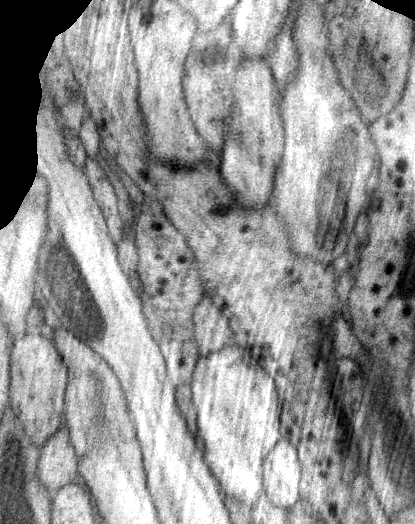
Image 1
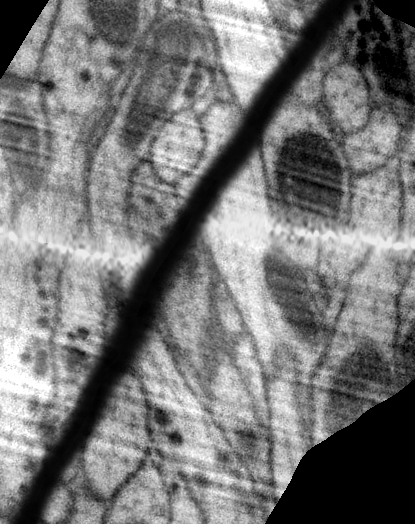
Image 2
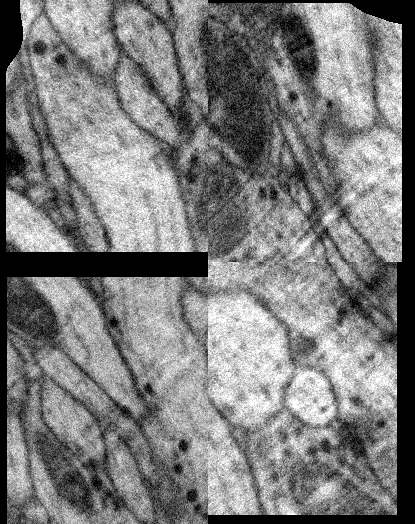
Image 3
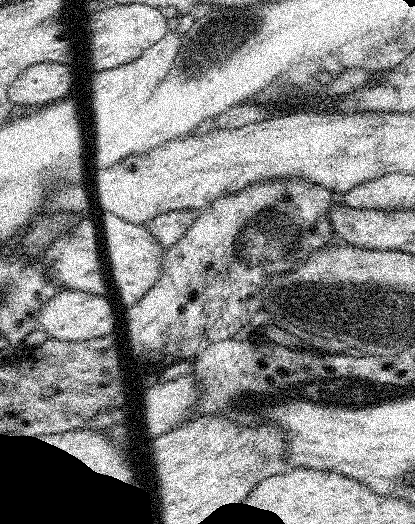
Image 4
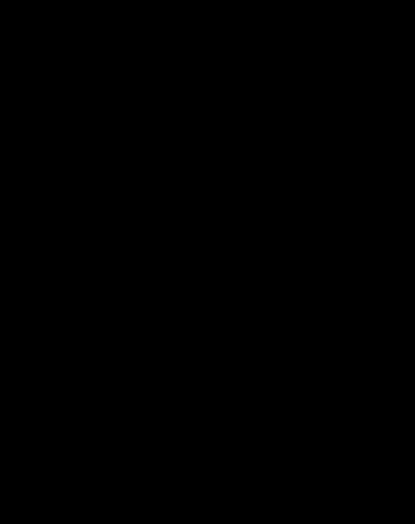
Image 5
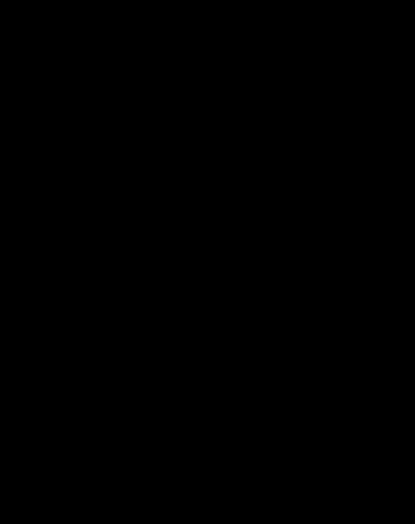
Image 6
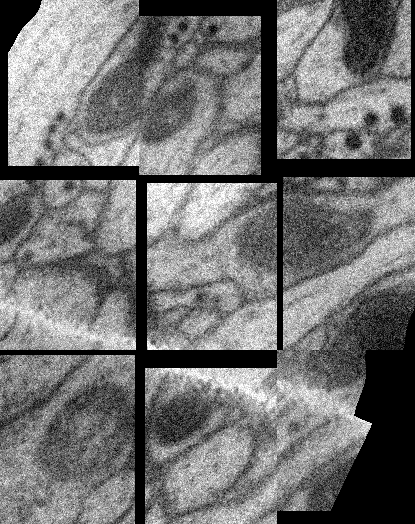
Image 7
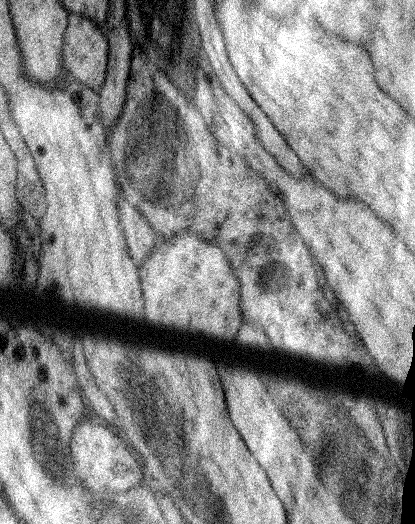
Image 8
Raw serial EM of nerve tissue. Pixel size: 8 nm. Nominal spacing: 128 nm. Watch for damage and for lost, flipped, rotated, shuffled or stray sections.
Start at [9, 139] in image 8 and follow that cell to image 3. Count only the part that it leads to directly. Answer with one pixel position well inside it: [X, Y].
[89, 230]

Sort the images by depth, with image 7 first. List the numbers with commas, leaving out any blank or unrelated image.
7, 2, 1, 4, 3, 8

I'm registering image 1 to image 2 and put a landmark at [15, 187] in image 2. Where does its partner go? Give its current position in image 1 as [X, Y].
[409, 428]

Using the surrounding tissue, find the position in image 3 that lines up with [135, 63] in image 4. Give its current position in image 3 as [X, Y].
[92, 414]

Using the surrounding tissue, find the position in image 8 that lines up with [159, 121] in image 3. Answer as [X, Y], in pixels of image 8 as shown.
[88, 73]

